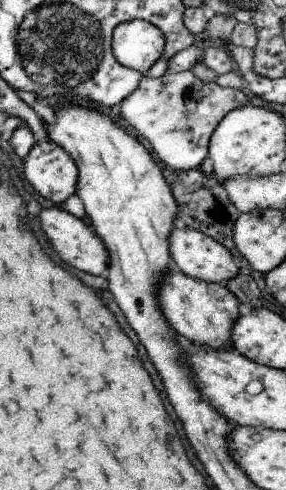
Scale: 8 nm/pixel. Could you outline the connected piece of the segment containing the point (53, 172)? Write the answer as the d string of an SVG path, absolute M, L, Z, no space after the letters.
M38 139L25 156L24 166L28 182L44 198L62 204L76 192L80 169L73 156L52 139Z

